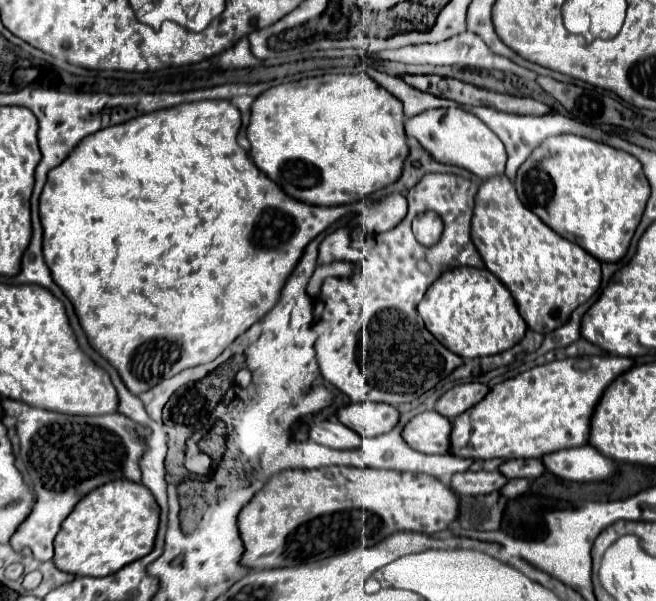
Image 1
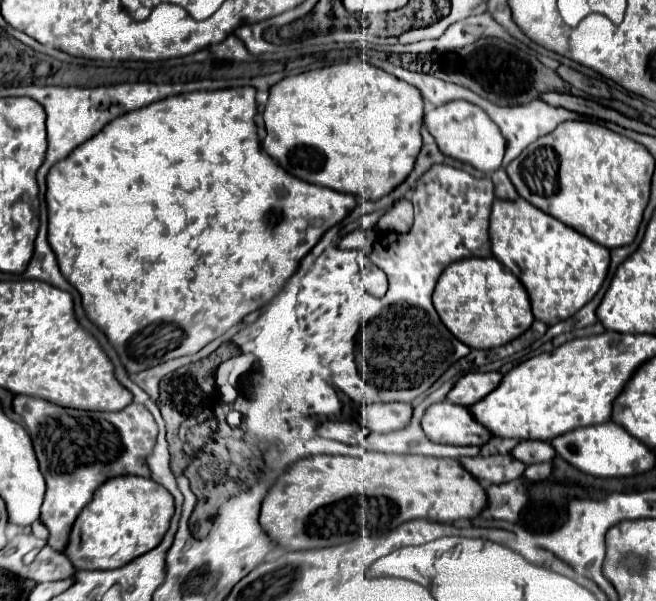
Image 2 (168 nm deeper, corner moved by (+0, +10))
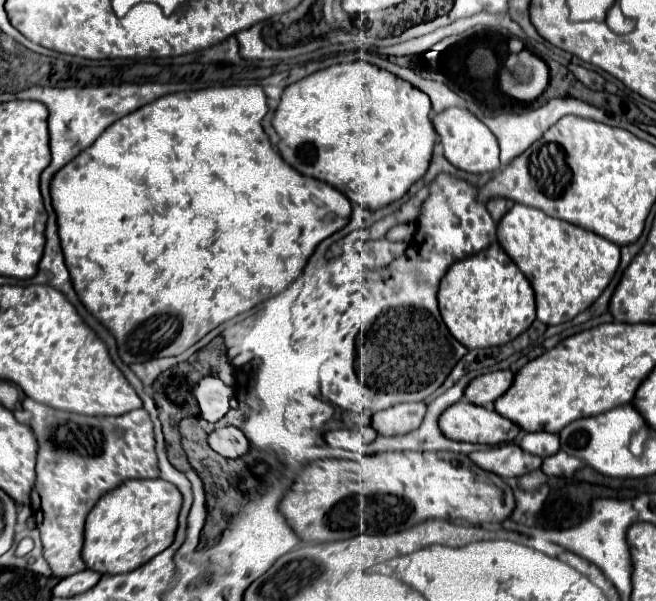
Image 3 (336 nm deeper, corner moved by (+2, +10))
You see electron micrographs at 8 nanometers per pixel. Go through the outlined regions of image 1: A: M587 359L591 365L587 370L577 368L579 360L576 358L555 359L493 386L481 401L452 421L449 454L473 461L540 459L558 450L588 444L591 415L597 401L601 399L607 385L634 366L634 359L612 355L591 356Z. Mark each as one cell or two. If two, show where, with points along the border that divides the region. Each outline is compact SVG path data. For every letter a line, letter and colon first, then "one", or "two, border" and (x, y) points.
A: one

